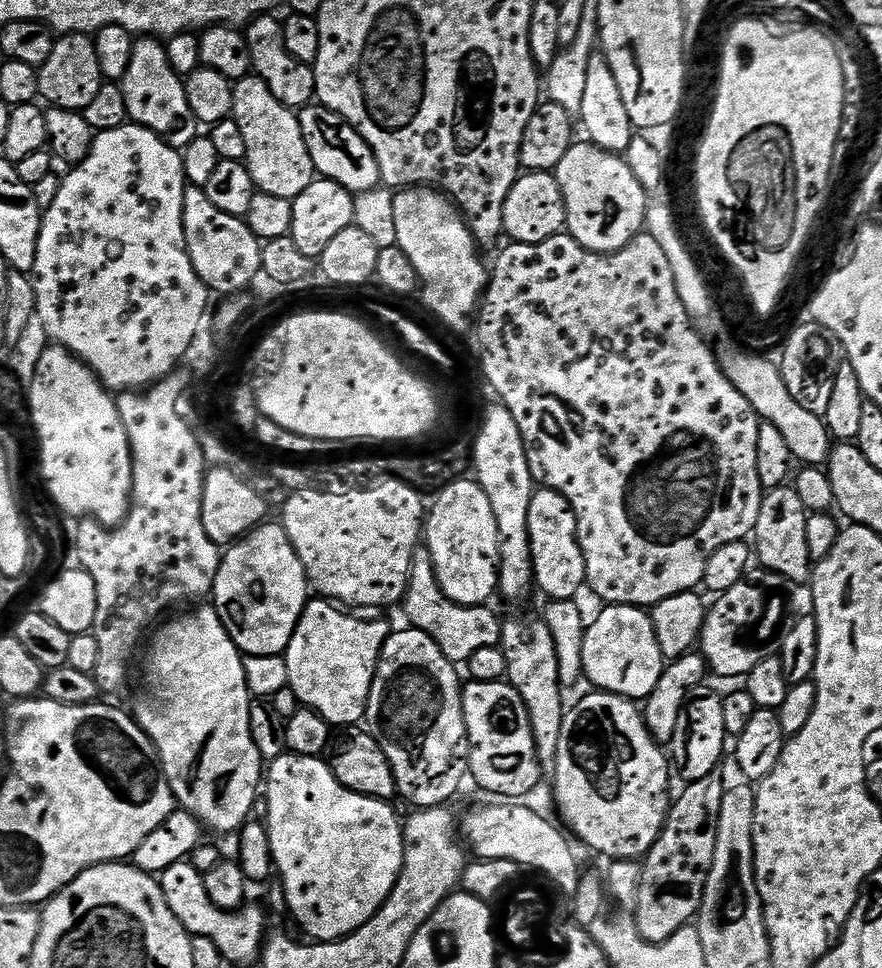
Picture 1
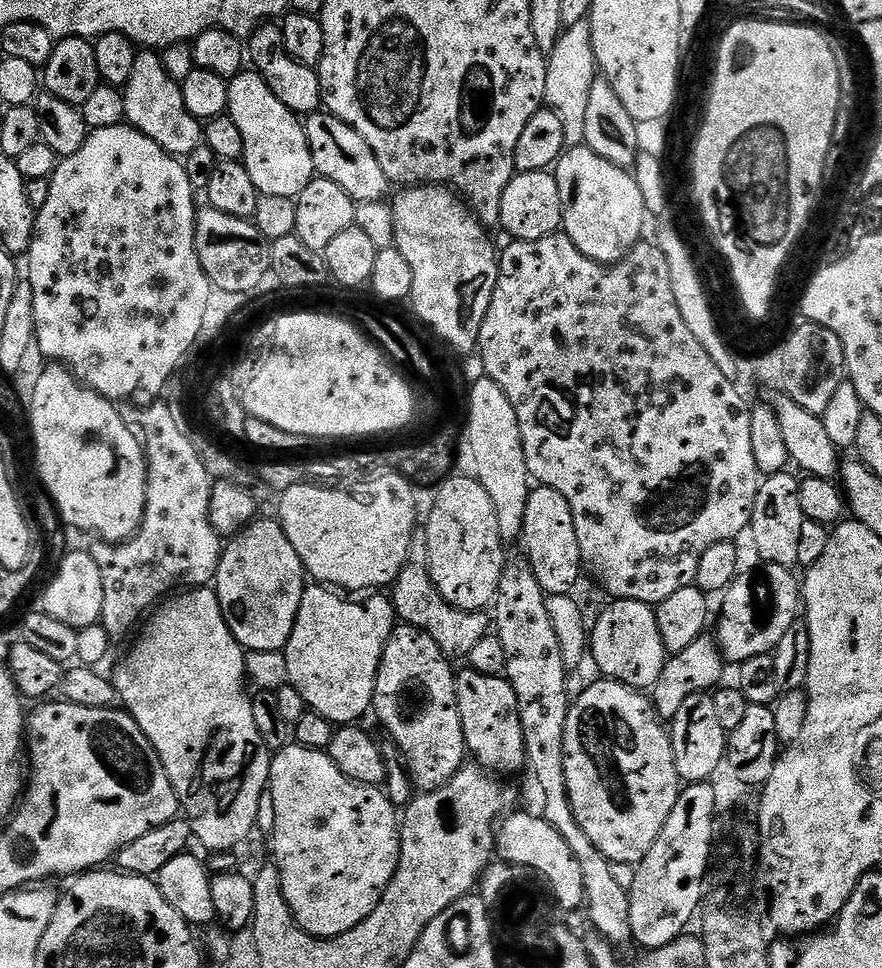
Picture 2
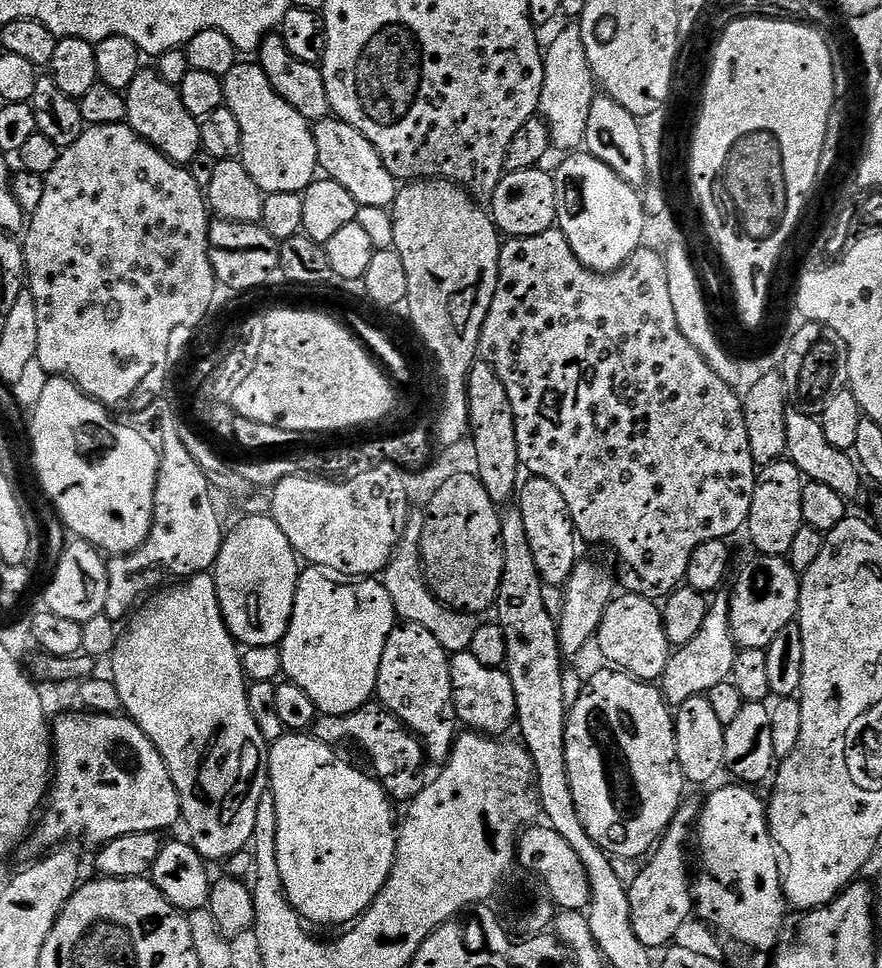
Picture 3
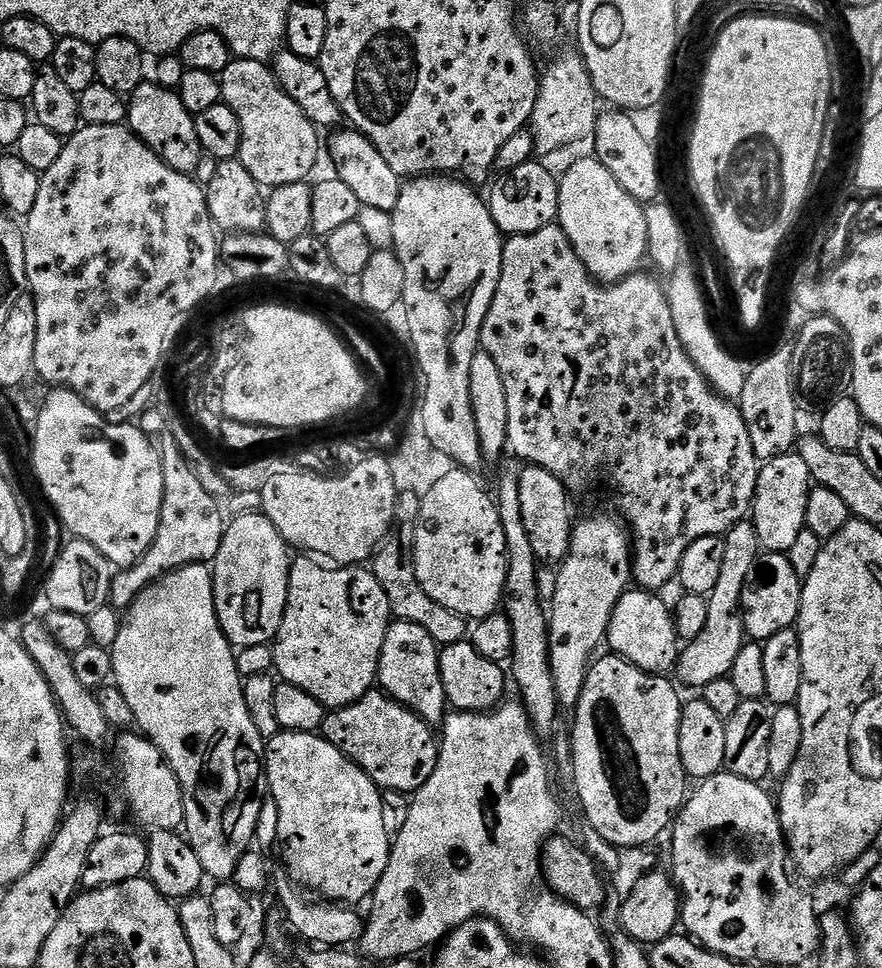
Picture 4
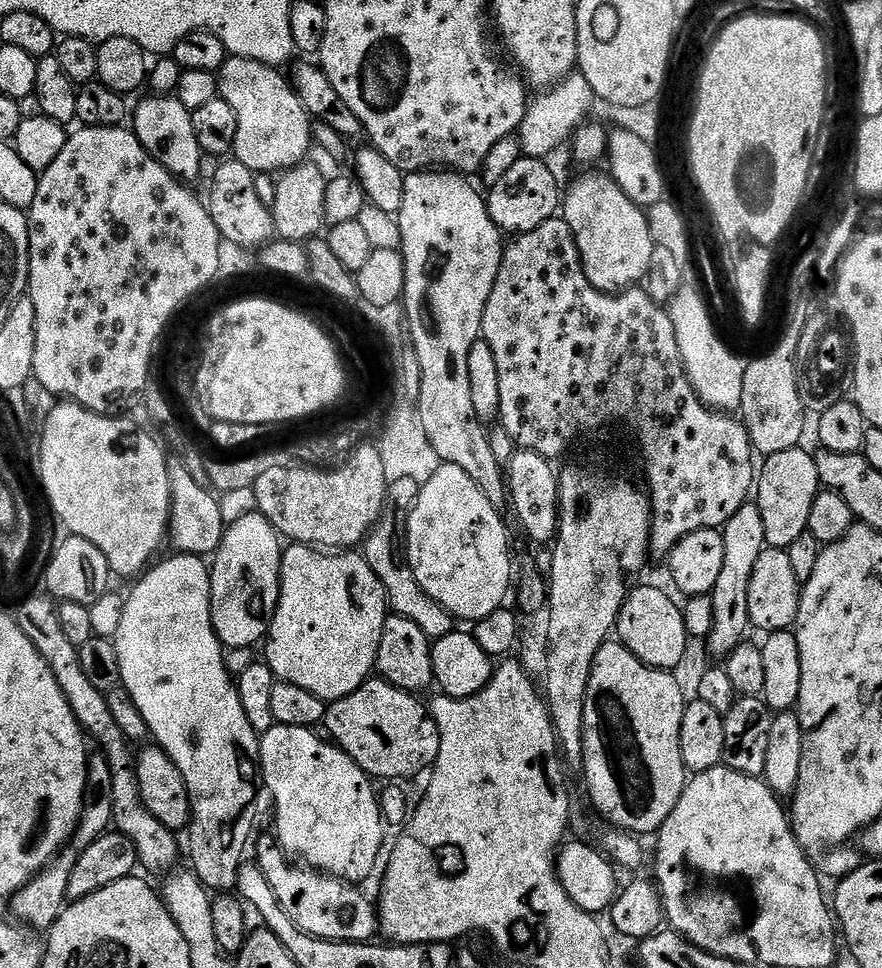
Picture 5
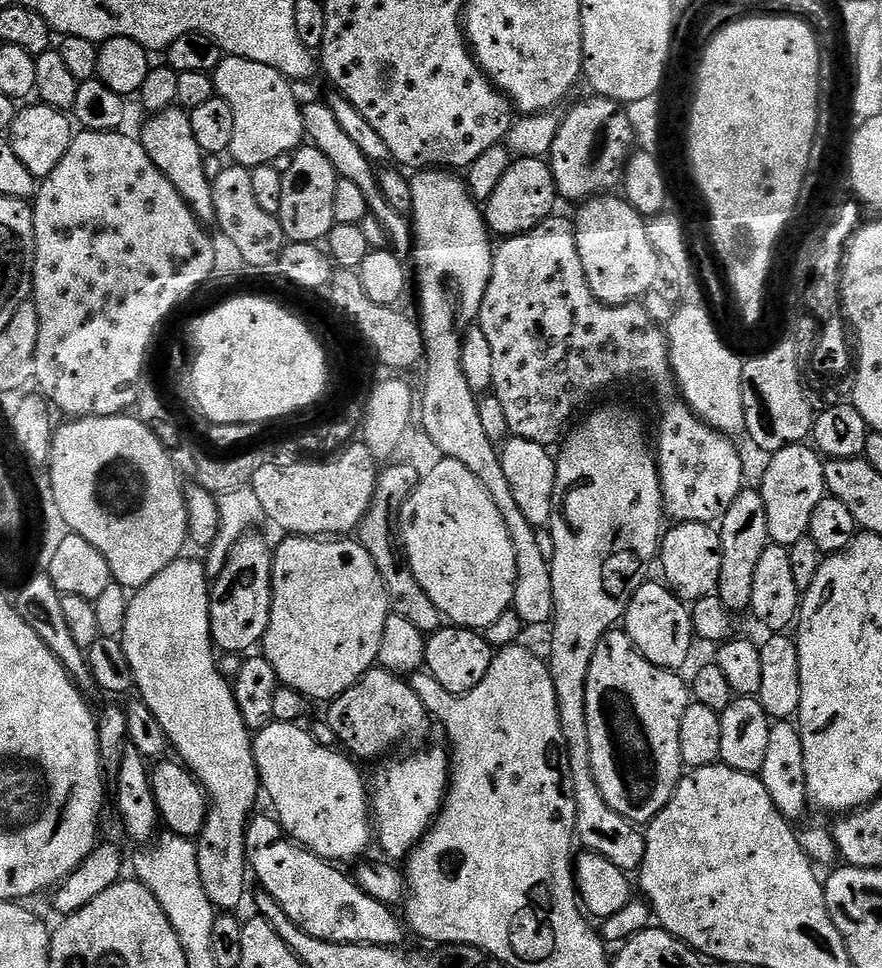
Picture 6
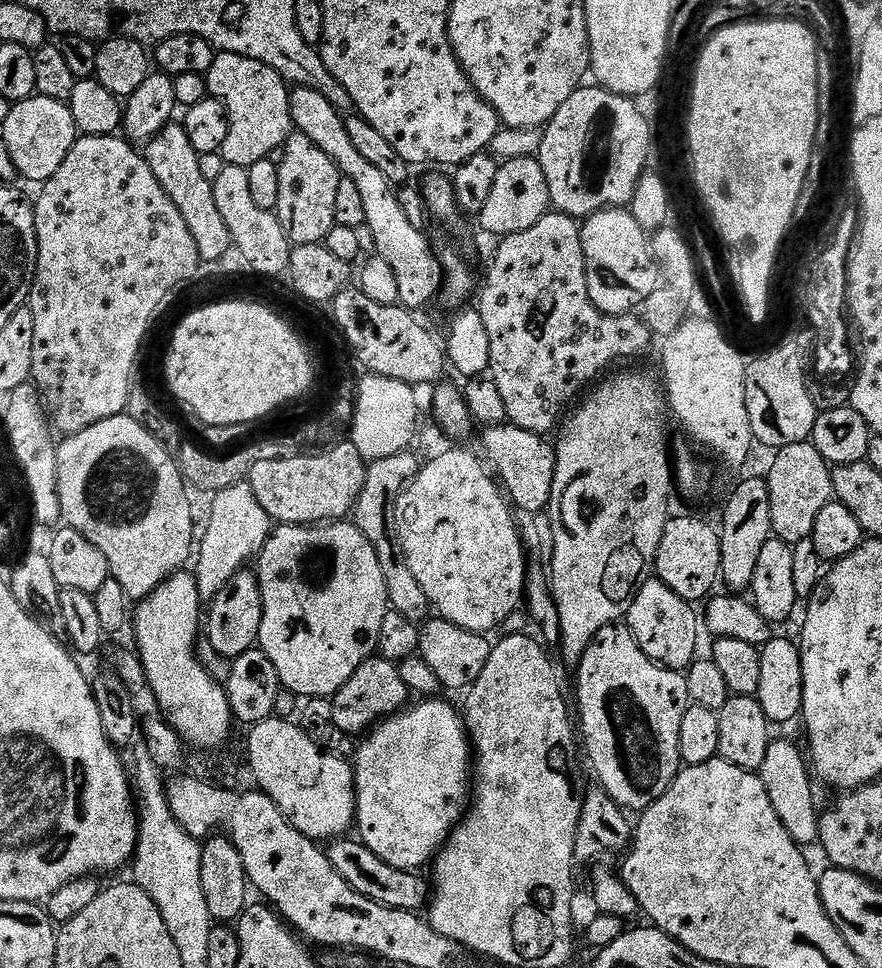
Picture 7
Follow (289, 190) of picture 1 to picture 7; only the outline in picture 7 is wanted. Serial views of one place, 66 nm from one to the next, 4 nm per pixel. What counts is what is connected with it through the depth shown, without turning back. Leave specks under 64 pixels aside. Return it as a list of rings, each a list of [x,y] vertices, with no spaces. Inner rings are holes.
[[[217,51],[214,62],[210,66],[210,70],[206,73],[208,82],[208,95],[209,97],[222,100],[228,111],[228,121],[230,122],[230,134],[226,134],[226,142],[220,148],[220,155],[224,157],[225,164],[233,164],[234,166],[242,166],[249,170],[255,169],[255,164],[260,164],[267,158],[271,152],[279,153],[284,145],[288,143],[288,137],[293,135],[294,125],[292,123],[292,111],[290,110],[290,88],[286,83],[284,77],[277,74],[270,66],[266,66],[262,62],[258,62],[254,58],[246,58],[242,54],[230,54],[229,52]]]

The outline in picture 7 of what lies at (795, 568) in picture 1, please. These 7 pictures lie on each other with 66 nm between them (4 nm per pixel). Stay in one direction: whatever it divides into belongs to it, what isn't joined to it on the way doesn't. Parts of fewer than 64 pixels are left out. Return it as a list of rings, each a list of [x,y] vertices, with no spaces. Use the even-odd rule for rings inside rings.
[[[811,442],[786,446],[773,456],[772,469],[766,472],[772,536],[794,545],[811,537],[822,506],[833,503],[832,468]]]

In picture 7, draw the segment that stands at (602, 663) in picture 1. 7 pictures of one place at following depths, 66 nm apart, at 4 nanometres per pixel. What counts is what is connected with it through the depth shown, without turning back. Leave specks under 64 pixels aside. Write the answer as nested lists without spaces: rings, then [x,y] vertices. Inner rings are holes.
[[[655,578],[647,580],[638,590],[638,598],[630,606],[626,617],[628,629],[634,634],[638,646],[656,664],[663,668],[675,668],[686,670],[691,666],[693,660],[697,659],[695,646],[697,645],[697,627],[701,621],[698,612],[687,600],[678,598],[670,586],[666,586]]]

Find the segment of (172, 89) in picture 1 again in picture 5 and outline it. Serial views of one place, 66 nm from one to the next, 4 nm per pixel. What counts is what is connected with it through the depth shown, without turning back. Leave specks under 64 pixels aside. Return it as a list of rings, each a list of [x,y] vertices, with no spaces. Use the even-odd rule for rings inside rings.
[[[148,94],[148,97],[145,98],[144,101],[141,102],[140,105],[135,105],[134,111],[131,113],[130,116],[130,128],[131,131],[136,133],[136,137],[138,138],[138,142],[142,142],[142,146],[150,153],[155,160],[167,170],[170,175],[179,178],[181,181],[184,182],[194,182],[200,180],[200,167],[202,166],[202,156],[204,152],[198,146],[198,137],[194,135],[194,122],[192,121],[192,112],[190,110],[186,110],[186,106],[182,106],[182,102],[178,102],[175,98],[175,95],[172,94]]]

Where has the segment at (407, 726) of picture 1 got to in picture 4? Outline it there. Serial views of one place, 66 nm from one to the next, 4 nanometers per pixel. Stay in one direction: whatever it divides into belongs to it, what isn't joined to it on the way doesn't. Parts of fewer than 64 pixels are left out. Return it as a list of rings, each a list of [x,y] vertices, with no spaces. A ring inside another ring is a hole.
[[[393,619],[386,630],[386,642],[382,642],[380,665],[376,671],[379,687],[383,691],[433,726],[443,725],[445,716],[450,712],[446,690],[442,686],[440,650],[441,645],[436,644],[434,638],[422,630],[422,626]]]

